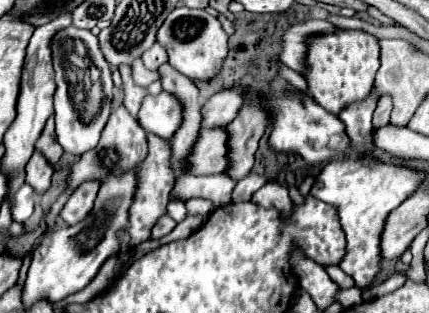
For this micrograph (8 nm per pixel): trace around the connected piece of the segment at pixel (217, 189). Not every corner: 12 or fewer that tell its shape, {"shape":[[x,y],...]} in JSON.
{"shape":[[181,175],[171,199],[211,199],[215,207],[231,203],[235,181],[227,175]]}

